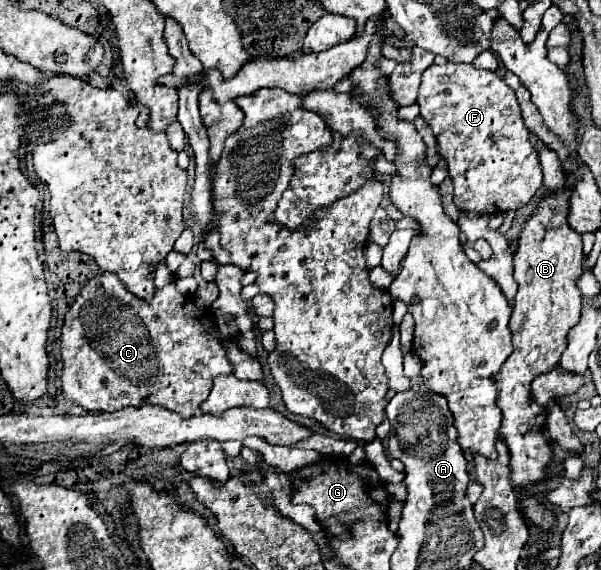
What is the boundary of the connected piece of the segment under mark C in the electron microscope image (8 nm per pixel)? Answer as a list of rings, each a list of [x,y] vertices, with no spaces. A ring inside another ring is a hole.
[[[165,259],[161,261],[161,265],[157,265],[155,269],[155,295],[153,301],[141,301],[139,297],[133,297],[133,293],[129,293],[125,289],[125,285],[121,285],[119,277],[113,277],[113,273],[99,273],[95,277],[91,277],[87,281],[87,285],[81,289],[81,293],[75,297],[75,303],[71,305],[71,309],[65,315],[65,323],[63,323],[63,333],[61,333],[61,357],[63,357],[63,397],[69,405],[83,405],[87,411],[101,411],[101,413],[109,413],[109,411],[119,411],[123,407],[141,407],[141,405],[161,405],[165,409],[171,409],[183,417],[191,417],[195,415],[195,411],[199,409],[199,405],[207,399],[207,395],[211,393],[213,387],[213,379],[217,375],[233,375],[235,367],[233,363],[227,359],[227,353],[223,349],[223,343],[219,341],[217,333],[215,333],[215,315],[211,309],[205,307],[197,307],[191,295],[183,295],[175,289],[173,285],[173,273],[167,269]]]

